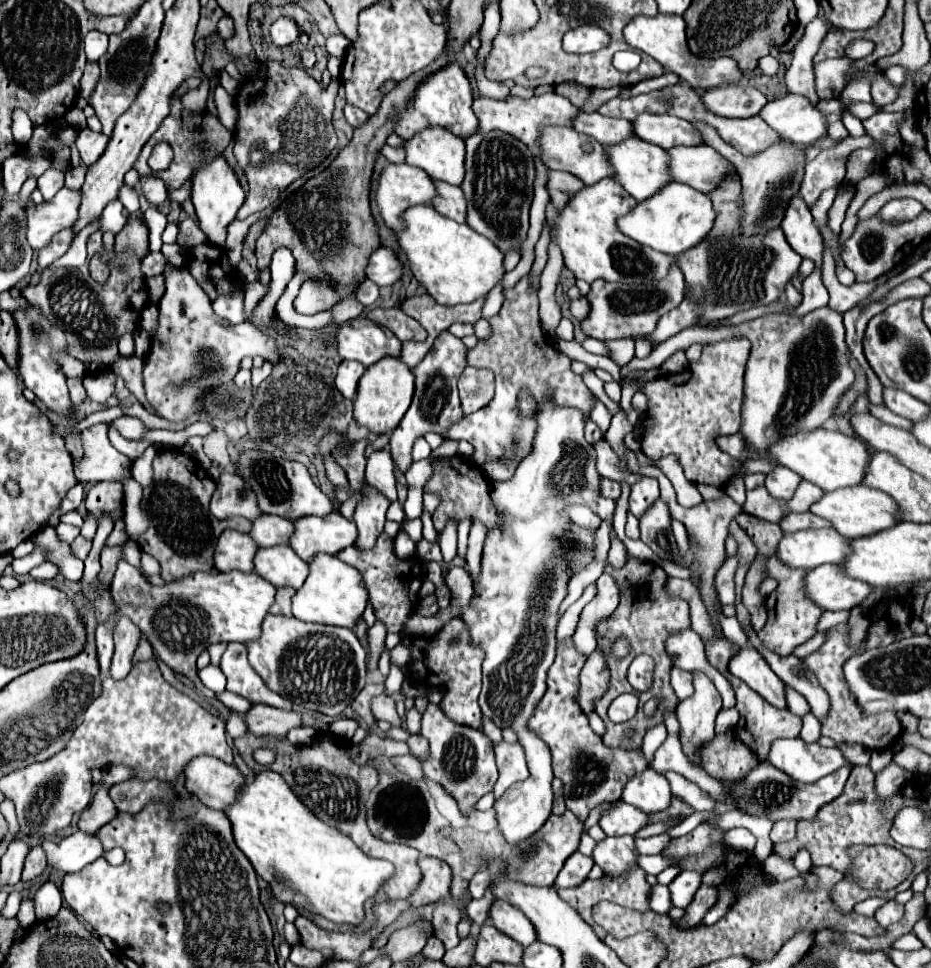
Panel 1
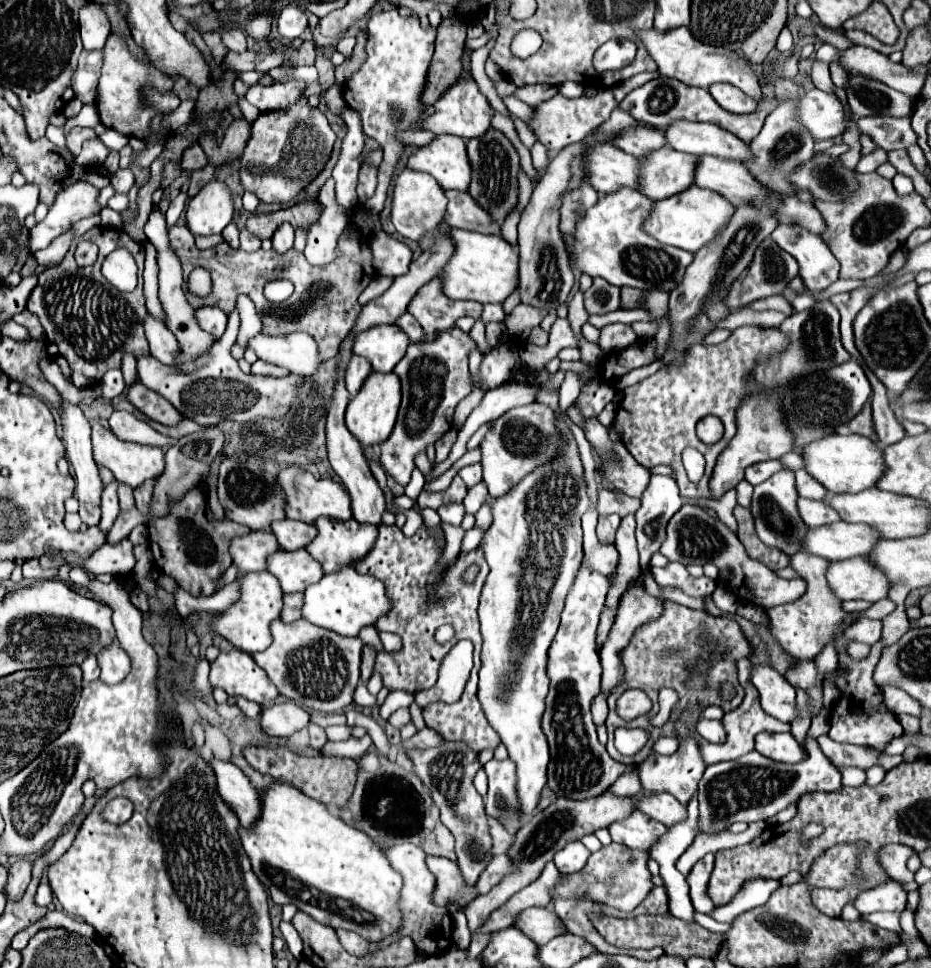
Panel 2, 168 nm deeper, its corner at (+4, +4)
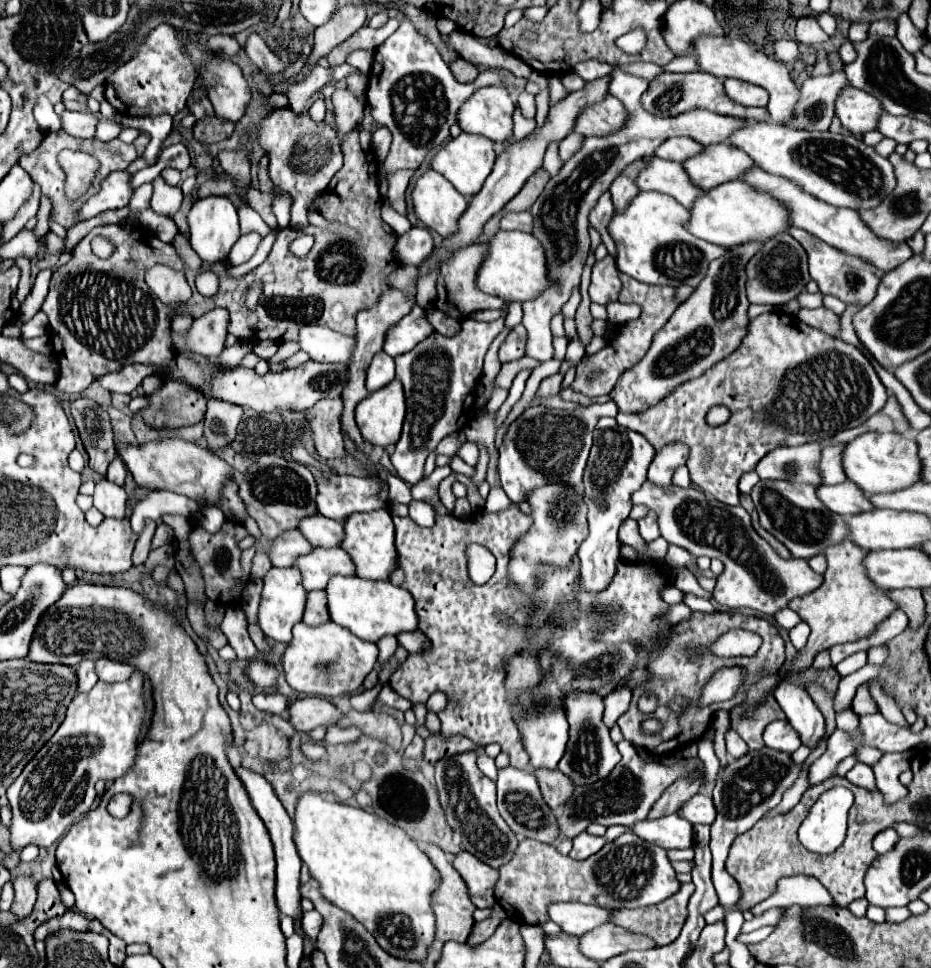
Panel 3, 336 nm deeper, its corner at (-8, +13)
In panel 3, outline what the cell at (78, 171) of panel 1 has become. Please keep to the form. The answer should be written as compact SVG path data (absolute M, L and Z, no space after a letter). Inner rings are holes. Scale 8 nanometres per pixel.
M103 118L103 120L99 120L99 124L97 124L97 134L95 134L95 136L97 136L99 140L103 140L103 142L109 142L109 140L117 138L119 132L121 132L121 126L119 126L117 122Z

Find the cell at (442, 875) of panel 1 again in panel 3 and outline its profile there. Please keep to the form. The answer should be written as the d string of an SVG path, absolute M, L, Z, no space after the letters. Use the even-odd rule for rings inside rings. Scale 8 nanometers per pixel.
M469 852L457 854L453 866L469 886L471 902L477 908L489 908L491 904L495 904L493 888L495 888L495 882L499 880L499 872L495 868L483 864Z

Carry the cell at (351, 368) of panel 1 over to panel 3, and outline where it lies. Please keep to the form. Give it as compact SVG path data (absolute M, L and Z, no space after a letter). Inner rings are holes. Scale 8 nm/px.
M379 352L367 372L367 390L375 392L383 386L387 386L395 378L395 362L385 352Z

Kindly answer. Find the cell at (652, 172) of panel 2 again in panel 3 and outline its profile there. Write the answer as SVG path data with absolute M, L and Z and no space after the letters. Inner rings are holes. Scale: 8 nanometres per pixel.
M715 144L703 148L701 154L683 162L683 166L693 184L703 190L711 190L723 182L737 180L743 172L747 172L747 168L755 168L755 162L731 144Z

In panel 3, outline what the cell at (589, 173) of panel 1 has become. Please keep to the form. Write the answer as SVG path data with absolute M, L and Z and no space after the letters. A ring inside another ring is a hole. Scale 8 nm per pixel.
M663 158L649 160L649 166L637 178L637 186L641 190L669 194L687 210L691 210L691 204L697 200L697 196L703 196L705 192L703 188L695 188L695 184L687 180L687 172L679 162L669 162Z

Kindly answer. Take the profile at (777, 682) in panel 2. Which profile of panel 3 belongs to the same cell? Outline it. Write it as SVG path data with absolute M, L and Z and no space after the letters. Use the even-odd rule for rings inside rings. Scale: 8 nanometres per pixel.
M781 680L773 696L783 708L789 724L795 728L795 732L799 732L801 742L815 750L819 740L825 736L825 720L811 696L789 680Z

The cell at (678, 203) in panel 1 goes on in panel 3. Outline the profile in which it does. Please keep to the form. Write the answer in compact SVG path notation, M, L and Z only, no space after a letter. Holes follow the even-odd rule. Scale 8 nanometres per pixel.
M743 180L725 182L719 188L713 188L705 196L701 196L691 208L691 220L687 224L687 230L693 236L727 248L749 242L763 244L787 232L789 228L791 224L787 206L779 204L779 200L775 200L773 196L767 196L767 192L759 192L757 188L743 184Z

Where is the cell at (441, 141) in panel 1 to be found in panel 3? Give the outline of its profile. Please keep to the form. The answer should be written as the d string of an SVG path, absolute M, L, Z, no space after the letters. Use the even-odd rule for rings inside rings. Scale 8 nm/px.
M461 134L457 138L453 138L451 142L447 142L447 146L443 150L439 150L439 154L433 158L431 166L435 172L445 176L463 196L471 198L471 196L475 196L475 192L479 192L479 188L483 188L485 178L493 170L493 162L495 162L495 150L493 150L491 140L487 140L485 136Z

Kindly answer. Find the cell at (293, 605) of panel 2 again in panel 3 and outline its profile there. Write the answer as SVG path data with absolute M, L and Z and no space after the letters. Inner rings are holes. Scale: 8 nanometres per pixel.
M313 590L313 592L309 592L303 622L307 626L319 626L319 624L325 624L329 620L331 618L327 616L327 592L325 590Z

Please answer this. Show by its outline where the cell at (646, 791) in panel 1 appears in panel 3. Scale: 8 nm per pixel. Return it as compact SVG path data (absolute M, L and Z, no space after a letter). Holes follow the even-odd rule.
M695 794L679 812L679 816L687 818L691 824L713 824L715 822L715 806L713 798L707 794Z

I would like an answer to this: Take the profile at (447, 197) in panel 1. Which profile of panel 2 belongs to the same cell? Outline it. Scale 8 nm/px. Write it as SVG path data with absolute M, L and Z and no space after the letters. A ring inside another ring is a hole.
M445 191L449 205L445 211L445 223L451 227L459 229L469 229L469 231L479 231L479 233L495 233L499 235L499 225L491 221L491 217L475 205L475 201L469 197L465 191Z

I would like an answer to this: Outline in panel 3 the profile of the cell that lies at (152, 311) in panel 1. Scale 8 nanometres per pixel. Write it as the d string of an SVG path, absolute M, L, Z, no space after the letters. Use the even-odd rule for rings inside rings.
M215 308L207 316L195 320L189 332L176 334L171 331L173 347L177 352L191 350L207 358L215 358L221 354L225 336L227 336L227 312L223 308Z

